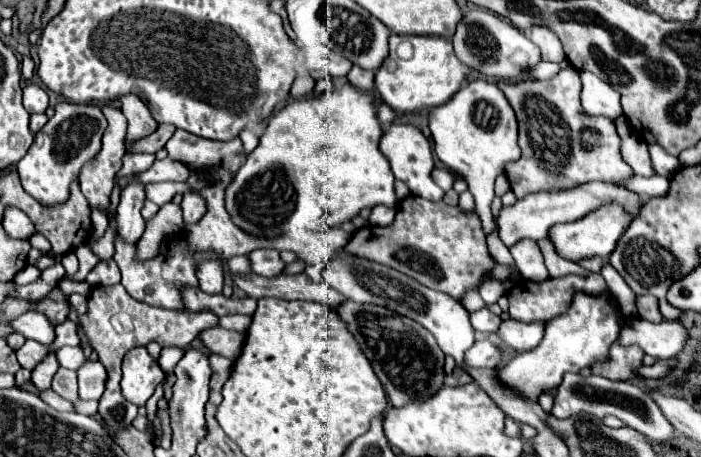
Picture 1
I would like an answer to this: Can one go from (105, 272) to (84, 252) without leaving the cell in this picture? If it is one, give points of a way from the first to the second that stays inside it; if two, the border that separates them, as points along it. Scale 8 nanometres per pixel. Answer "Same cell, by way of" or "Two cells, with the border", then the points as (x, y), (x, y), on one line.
Two cells, with the border (85, 282), (86, 277), (94, 270), (94, 267), (97, 267), (97, 264), (100, 263), (101, 260)

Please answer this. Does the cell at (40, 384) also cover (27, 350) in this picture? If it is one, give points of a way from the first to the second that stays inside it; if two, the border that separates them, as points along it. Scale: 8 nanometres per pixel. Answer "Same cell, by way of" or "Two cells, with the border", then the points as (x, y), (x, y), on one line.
Two cells, with the border (31, 370), (33, 370), (33, 368), (38, 363), (40, 363), (42, 359), (45, 359), (49, 353)

